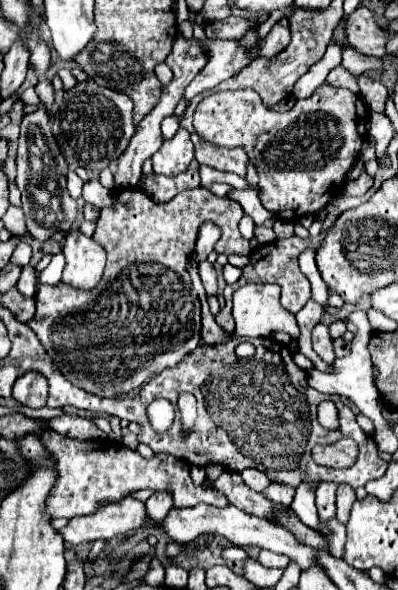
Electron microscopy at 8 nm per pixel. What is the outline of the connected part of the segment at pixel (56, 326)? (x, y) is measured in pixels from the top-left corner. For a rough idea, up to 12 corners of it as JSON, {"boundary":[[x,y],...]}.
{"boundary":[[115,190],[95,290],[39,286],[29,328],[77,388],[127,398],[201,342],[203,222],[239,202]]}

